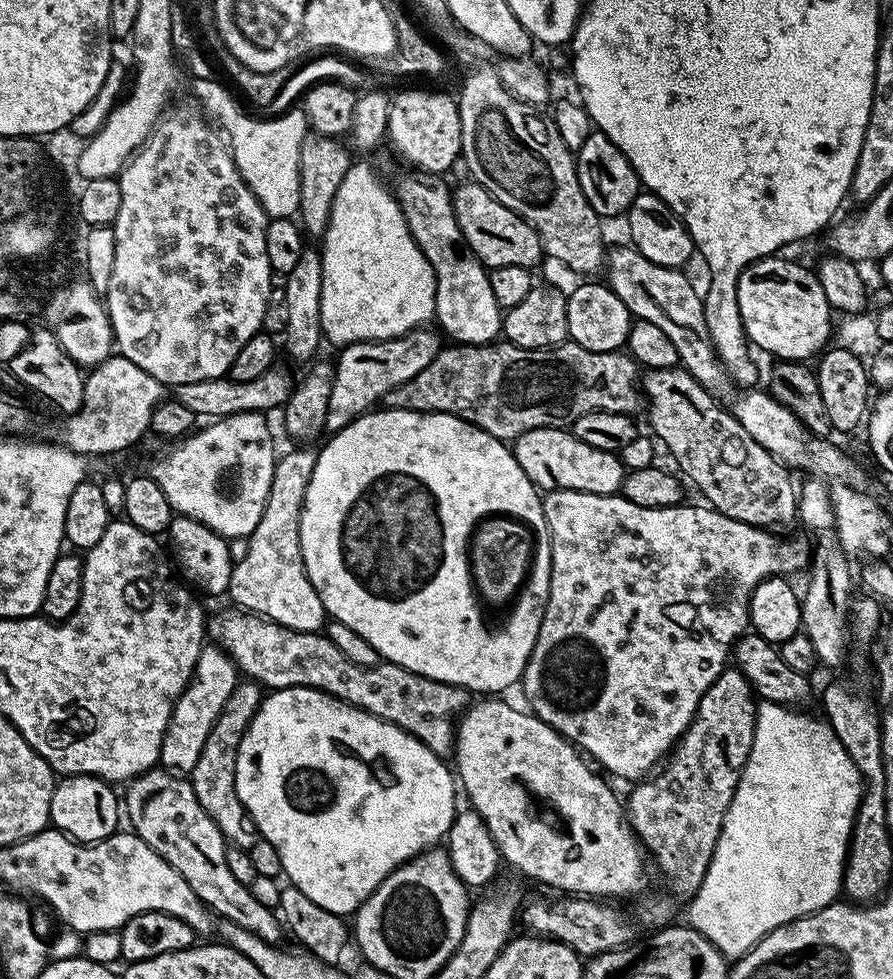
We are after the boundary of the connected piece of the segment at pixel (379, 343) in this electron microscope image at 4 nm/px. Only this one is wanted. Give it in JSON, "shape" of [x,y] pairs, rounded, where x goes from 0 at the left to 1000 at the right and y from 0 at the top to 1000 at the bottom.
{"shape":[[[471,333],[439,347],[404,347],[402,351],[382,354],[381,365],[376,368],[376,380],[371,381],[372,397],[366,428],[393,431],[400,425],[406,425],[420,414],[417,413],[420,409],[429,410],[433,400],[440,400],[464,386],[464,382],[477,378],[477,374],[482,374],[482,370],[486,370],[493,361],[494,354],[494,340],[488,337],[483,339],[479,333]]]}

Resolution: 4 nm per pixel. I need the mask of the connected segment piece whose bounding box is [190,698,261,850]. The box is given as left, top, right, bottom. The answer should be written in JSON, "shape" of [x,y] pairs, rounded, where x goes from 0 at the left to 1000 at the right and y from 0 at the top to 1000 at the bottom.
{"shape":[[[268,713],[261,714],[252,721],[240,737],[234,753],[226,762],[225,773],[222,774],[221,781],[217,782],[213,792],[215,806],[226,827],[235,831],[240,844],[244,844],[244,848],[259,865],[274,868],[284,865],[288,858],[292,857],[292,852],[284,836],[280,836],[275,823],[271,823],[264,810],[264,771],[273,748],[287,728],[288,722],[286,714],[273,716]]]}

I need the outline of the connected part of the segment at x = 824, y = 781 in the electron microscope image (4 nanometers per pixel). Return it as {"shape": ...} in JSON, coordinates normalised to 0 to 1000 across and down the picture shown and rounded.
{"shape":[[[859,717],[850,720],[847,729],[847,749],[838,777],[829,789],[829,797],[820,806],[820,818],[815,830],[811,834],[811,842],[806,846],[806,855],[802,857],[802,866],[797,869],[797,879],[791,889],[791,897],[778,915],[769,920],[769,943],[782,954],[789,956],[803,970],[816,982],[823,983],[849,963],[854,956],[871,950],[871,946],[884,944],[908,932],[915,932],[933,922],[942,914],[943,900],[945,898],[945,880],[950,876],[950,864],[954,857],[954,844],[959,837],[959,829],[963,825],[963,815],[968,812],[968,802],[962,789],[954,780],[954,775],[935,752],[934,746],[922,734],[908,735],[905,731],[886,731],[881,722]]]}

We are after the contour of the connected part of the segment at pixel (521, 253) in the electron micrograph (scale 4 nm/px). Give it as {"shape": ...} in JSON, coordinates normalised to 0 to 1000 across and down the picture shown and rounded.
{"shape":[[[523,187],[506,196],[506,210],[520,245],[538,269],[548,276],[558,272],[599,275],[599,270],[604,268],[605,261],[607,263],[605,240],[585,222],[576,219],[576,215],[562,210],[562,206],[558,206],[558,202],[553,202],[538,188]]]}

